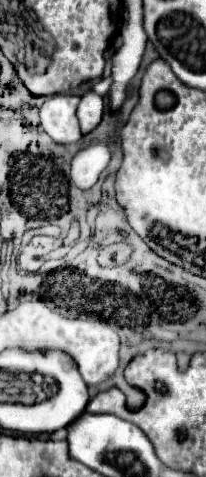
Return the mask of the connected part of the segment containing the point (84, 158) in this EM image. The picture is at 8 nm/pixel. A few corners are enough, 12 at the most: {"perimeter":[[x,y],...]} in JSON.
{"perimeter":[[104,145],[80,149],[70,181],[90,189],[110,161]]}

